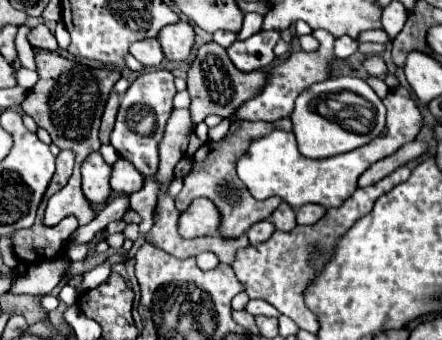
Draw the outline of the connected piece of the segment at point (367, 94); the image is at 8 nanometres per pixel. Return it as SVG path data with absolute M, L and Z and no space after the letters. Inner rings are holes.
M341 75L341 77L331 77L327 81L315 83L307 91L303 91L295 103L291 121L293 121L293 133L299 143L299 151L311 159L325 159L325 157L353 151L369 143L371 139L379 137L385 129L385 105L365 79ZM343 93L345 95L353 93L361 97L363 107L357 107L355 103L351 105L341 103L339 97Z

